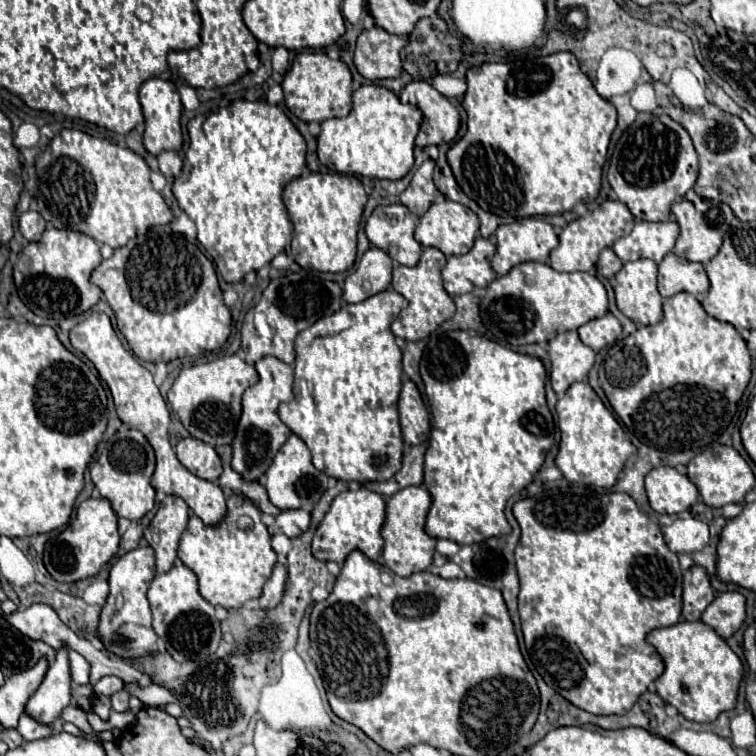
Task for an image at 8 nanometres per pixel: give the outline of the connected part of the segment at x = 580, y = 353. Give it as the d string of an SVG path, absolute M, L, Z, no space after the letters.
M576 330L562 332L550 340L548 354L552 360L550 384L558 396L564 394L570 384L586 380L590 368L594 366L594 350L580 342Z

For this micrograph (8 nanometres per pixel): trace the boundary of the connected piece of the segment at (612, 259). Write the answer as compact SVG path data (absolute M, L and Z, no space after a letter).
M604 248L604 250L600 252L600 258L598 258L596 268L598 268L598 272L600 272L602 276L612 278L612 276L622 268L622 262L620 262L620 258L614 254L612 248Z

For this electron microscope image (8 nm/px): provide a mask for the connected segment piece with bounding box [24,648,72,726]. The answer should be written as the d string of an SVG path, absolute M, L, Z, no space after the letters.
M68 648L58 650L54 666L48 668L44 682L40 688L32 694L32 698L26 704L24 714L38 720L40 724L54 726L54 722L60 718L62 710L70 704L70 662L68 662Z

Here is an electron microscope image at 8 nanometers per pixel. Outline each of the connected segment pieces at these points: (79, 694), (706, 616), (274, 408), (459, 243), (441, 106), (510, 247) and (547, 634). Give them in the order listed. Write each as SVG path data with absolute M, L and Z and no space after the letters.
M90 684L72 688L72 694L74 694L74 698L78 700L78 704L80 704L82 708L90 708L90 706L92 706L92 704L90 704L90 700L88 700L88 696L92 694L92 686L90 686Z
M722 592L704 610L702 622L722 638L730 638L746 618L746 598L740 592Z
M264 356L256 362L256 370L258 370L260 380L254 386L250 386L242 396L242 416L240 416L236 438L232 444L232 448L234 448L232 468L236 472L240 472L246 480L260 480L260 476L272 464L274 454L288 440L290 430L278 416L278 404L294 398L294 394L292 394L292 380L294 380L292 366L288 366L286 362L282 362L274 356Z
M444 200L432 204L416 226L416 240L422 246L434 246L446 256L466 254L478 234L478 216L460 202Z
M426 80L410 82L400 92L400 100L404 104L418 106L424 118L430 122L430 126L442 132L444 142L450 142L456 138L460 128L458 110L448 102L448 98L444 98L438 90L434 90Z
M542 217L522 218L512 224L498 226L492 268L498 274L506 274L512 266L520 262L548 262L550 252L556 246L558 236Z
M572 484L564 490L554 488L542 494L536 494L532 498L518 500L514 504L514 516L522 528L522 538L516 546L516 568L519 578L520 591L518 594L518 610L522 618L522 634L524 644L530 654L530 660L538 674L544 678L544 682L554 688L560 696L564 696L574 706L590 712L590 714L626 714L634 702L648 690L648 686L664 672L664 662L654 646L646 642L646 634L654 628L672 626L680 620L682 610L682 570L678 564L678 556L668 550L662 530L658 524L654 524L646 514L642 514L636 506L636 502L624 494L624 492L612 492L612 494L598 494L592 488L584 484Z

